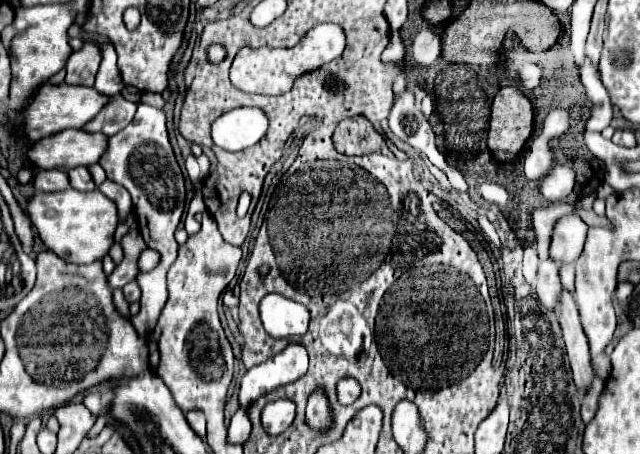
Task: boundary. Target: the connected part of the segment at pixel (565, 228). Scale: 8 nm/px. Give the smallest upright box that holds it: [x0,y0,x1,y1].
[550,215,588,265]

